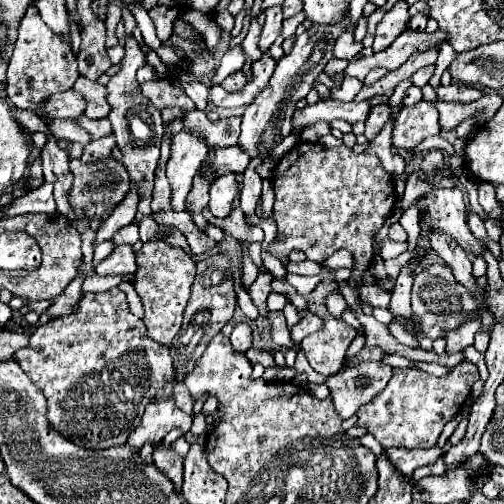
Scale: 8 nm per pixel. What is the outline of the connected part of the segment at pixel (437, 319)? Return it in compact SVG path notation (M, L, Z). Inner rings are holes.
M433 263L433 265L427 265L423 269L423 273L415 275L411 307L413 307L413 313L421 317L423 333L431 339L445 339L449 331L457 329L457 325L461 325L461 321L465 321L467 313L479 313L483 317L481 329L487 333L491 333L491 327L495 323L493 315L487 309L481 309L481 305L477 305L477 301L473 301L473 295L469 293L469 289L465 289L461 283L455 281L455 277L447 265Z

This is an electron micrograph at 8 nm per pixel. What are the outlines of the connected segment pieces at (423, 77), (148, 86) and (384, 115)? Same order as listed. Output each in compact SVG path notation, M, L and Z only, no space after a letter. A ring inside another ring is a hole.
M429 65L429 67L419 69L419 71L417 71L417 73L411 77L413 85L417 85L417 87L427 85L427 83L429 83L429 79L431 79L431 75L433 75L433 71L435 71L435 65Z
M149 81L141 83L143 95L153 101L157 109L169 107L169 105L179 105L183 109L195 109L195 103L181 91L181 87L171 85L171 81Z
M375 105L373 111L369 113L367 121L365 121L365 137L371 141L373 137L377 137L377 133L383 129L383 125L387 123L387 119L391 117L391 109L389 105Z

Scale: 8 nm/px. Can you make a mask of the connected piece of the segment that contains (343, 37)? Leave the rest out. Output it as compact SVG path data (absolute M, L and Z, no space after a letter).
M345 31L345 33L341 33L341 35L337 37L337 41L335 41L333 57L337 57L337 59L349 59L349 61L351 61L361 49L363 49L363 45L361 45L361 43L355 43L353 33Z

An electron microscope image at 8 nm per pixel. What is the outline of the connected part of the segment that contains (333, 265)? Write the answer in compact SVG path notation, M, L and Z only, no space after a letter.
M345 249L336 251L331 257L325 260L322 265L329 269L348 268L352 269L354 264L353 256Z

